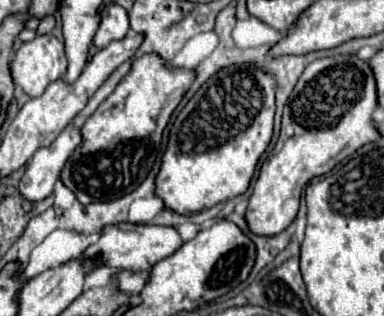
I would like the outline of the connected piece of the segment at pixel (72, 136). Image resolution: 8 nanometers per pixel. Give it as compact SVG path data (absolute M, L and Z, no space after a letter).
M70 123L56 137L56 141L52 141L52 145L38 149L34 157L28 161L26 173L20 179L18 185L20 195L30 203L38 203L52 195L54 183L58 181L66 159L80 145L80 141L82 141L80 131L74 127L74 123Z

